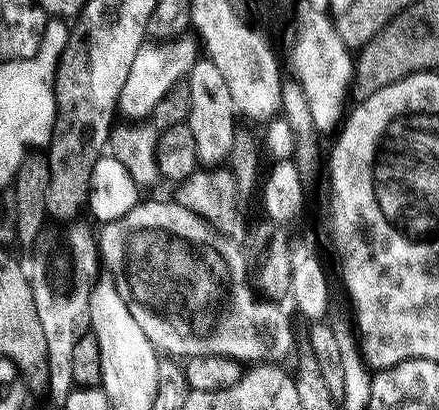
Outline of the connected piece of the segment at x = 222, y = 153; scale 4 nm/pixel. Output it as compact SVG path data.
M210 61L192 63L186 83L191 94L191 108L186 125L193 133L193 141L197 141L197 157L204 168L218 168L228 162L234 135L237 132L235 125L237 112L233 97L229 93L229 85L225 85L221 69L217 69L217 65L213 65Z

